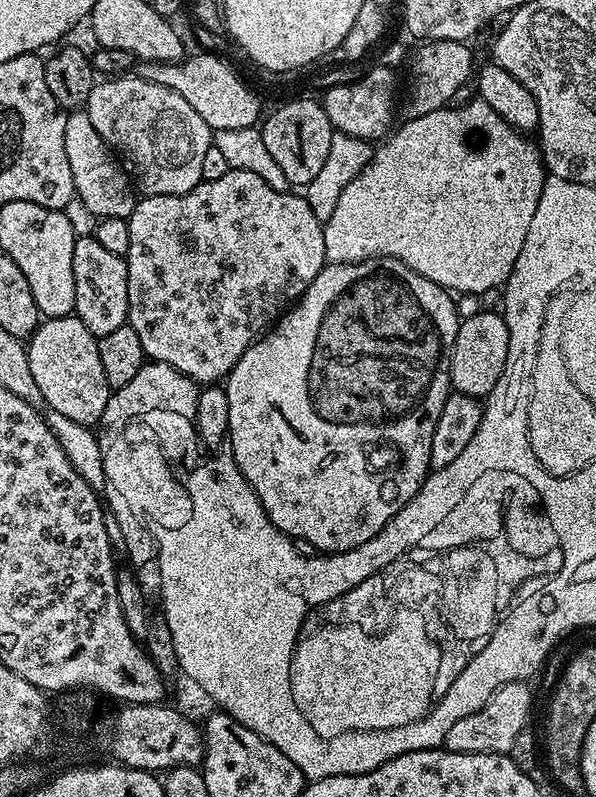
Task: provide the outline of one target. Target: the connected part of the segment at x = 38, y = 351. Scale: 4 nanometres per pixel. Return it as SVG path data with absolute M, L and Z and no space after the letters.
M75 314L53 316L45 319L27 337L26 347L30 374L34 374L34 386L38 386L44 404L51 411L62 414L62 418L70 418L70 422L99 425L113 389L109 388L106 373L102 371L98 337L82 326Z

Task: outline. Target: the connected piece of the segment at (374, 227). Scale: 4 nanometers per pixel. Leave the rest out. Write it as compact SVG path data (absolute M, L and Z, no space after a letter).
M472 98L465 108L447 106L434 110L433 113L423 114L422 117L405 119L404 125L397 127L373 151L372 161L358 174L358 178L346 186L334 212L326 220L323 232L323 241L326 247L327 261L329 263L352 263L354 261L368 260L376 256L393 256L401 260L410 270L422 274L422 278L430 278L430 282L440 284L456 294L483 297L484 292L503 289L504 283L510 278L514 270L514 262L518 262L518 254L522 254L522 242L526 242L526 230L534 222L534 210L538 210L538 198L542 198L542 186L546 179L544 158L540 149L531 139L525 138L516 129L509 126L485 100Z

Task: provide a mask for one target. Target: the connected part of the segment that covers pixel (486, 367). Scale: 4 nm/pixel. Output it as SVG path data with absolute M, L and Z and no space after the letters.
M486 308L465 317L461 321L452 347L452 355L449 357L452 388L457 392L466 393L467 396L487 397L501 377L508 346L509 330L499 311L490 312Z

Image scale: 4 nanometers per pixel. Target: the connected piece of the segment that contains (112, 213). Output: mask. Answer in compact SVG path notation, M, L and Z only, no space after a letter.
M72 110L66 115L66 159L70 161L70 174L74 174L75 199L78 204L80 200L81 206L92 215L92 218L128 219L136 205L137 193L130 183L129 173L123 163L113 152L112 147L102 138L102 134L98 134L98 130L94 130L94 122L90 122L90 114L86 110Z

